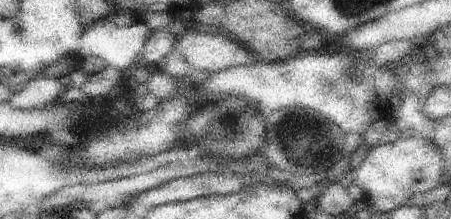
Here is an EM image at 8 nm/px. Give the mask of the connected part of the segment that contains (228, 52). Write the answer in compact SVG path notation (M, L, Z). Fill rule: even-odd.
M189 32L178 39L174 48L197 70L213 73L229 67L249 66L257 56L223 35Z

